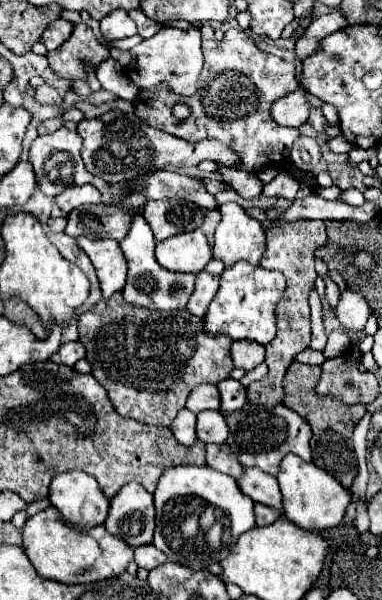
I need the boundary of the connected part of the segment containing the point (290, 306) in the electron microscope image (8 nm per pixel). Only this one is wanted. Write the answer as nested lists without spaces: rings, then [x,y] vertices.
[[[299,220],[297,224],[285,224],[281,228],[277,228],[277,232],[269,232],[267,234],[267,246],[265,246],[265,252],[263,252],[263,258],[261,258],[261,266],[267,268],[267,270],[279,270],[285,278],[287,278],[287,288],[283,292],[283,298],[281,302],[277,304],[277,336],[265,344],[265,364],[269,366],[269,374],[259,380],[259,382],[253,382],[249,388],[247,388],[247,402],[251,404],[257,404],[257,406],[277,406],[283,402],[283,376],[287,372],[287,368],[291,366],[291,362],[295,360],[295,356],[299,352],[303,352],[305,348],[309,348],[309,342],[311,342],[311,318],[309,318],[309,294],[315,290],[315,278],[317,278],[317,272],[315,272],[315,250],[325,246],[327,244],[327,230],[325,230],[325,224],[321,220]]]

